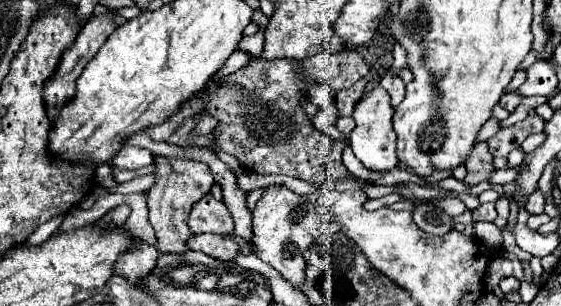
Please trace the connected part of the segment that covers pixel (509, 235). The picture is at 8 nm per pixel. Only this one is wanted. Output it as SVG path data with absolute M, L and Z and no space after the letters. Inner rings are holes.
M511 201L511 203L509 203L509 209L511 209L511 213L509 213L509 219L507 219L507 227L505 227L505 231L503 231L503 247L505 247L509 253L517 255L519 261L529 261L529 259L531 259L531 253L523 251L523 249L515 243L515 225L517 225L517 213L519 213L517 203Z

